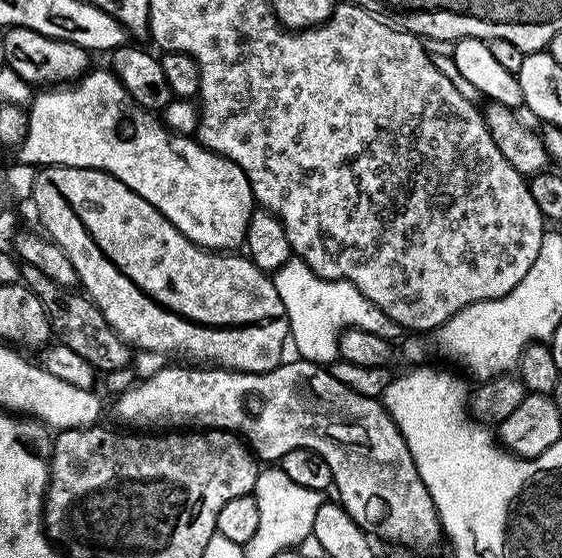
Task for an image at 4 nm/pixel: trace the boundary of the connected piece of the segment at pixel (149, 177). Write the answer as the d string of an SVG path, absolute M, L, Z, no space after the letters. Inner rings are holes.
M92 68L75 84L60 84L55 88L41 89L30 103L26 140L22 140L18 154L21 163L37 168L90 168L122 180L126 188L138 192L142 200L162 212L162 216L166 216L166 220L170 220L170 224L174 224L174 228L178 228L182 236L205 250L232 252L244 245L246 228L252 219L254 199L242 168L238 168L238 164L234 164L223 154L208 150L195 137L172 133L153 111L136 103L134 96L126 92L126 88L111 69Z

